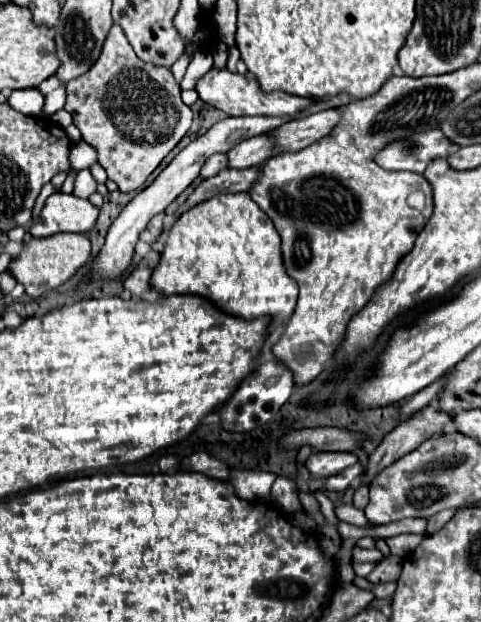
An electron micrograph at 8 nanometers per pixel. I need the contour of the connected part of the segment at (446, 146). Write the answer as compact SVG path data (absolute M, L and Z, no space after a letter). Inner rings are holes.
M441 131L415 133L401 141L389 143L375 155L375 163L379 163L387 171L415 171L423 173L429 161L435 157L447 159L459 147L447 141Z

